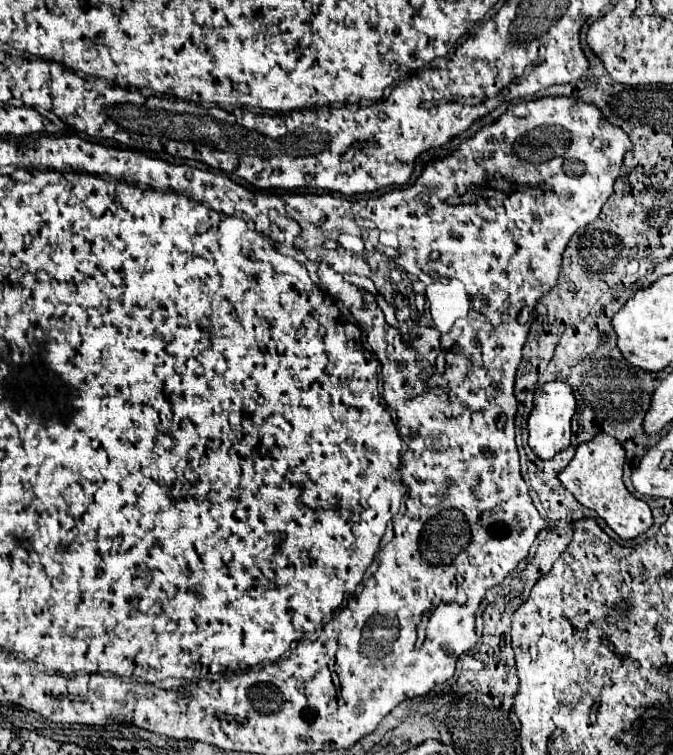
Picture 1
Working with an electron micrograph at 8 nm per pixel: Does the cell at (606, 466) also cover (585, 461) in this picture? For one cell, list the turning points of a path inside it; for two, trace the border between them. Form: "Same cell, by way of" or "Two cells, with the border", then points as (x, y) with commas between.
Same cell, by way of (591, 474)

